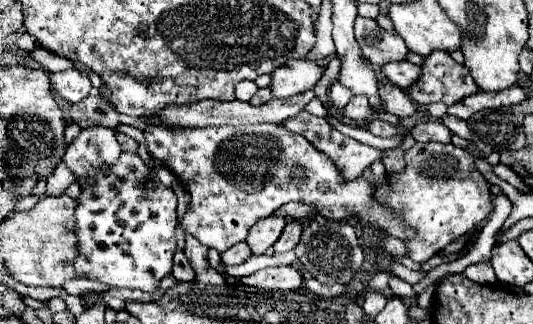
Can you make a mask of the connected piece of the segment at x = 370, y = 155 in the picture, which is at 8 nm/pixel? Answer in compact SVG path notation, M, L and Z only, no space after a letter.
M300 112L300 114L296 114L296 116L288 118L288 120L284 120L284 124L286 124L286 128L288 128L290 132L304 136L314 148L318 148L322 154L326 154L330 160L334 160L338 172L342 172L342 180L354 180L354 178L362 176L364 170L370 168L370 164L372 164L374 160L380 160L380 158L384 156L384 152L380 152L380 150L376 150L376 148L370 148L370 146L366 146L366 144L360 144L360 142L356 142L356 140L352 140L352 138L340 134L340 132L334 130L324 118L312 116L312 114L308 114L308 112Z

